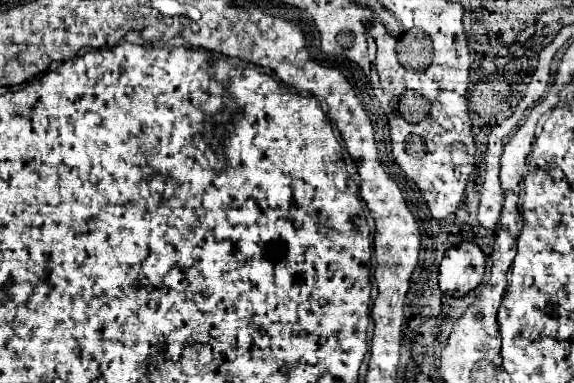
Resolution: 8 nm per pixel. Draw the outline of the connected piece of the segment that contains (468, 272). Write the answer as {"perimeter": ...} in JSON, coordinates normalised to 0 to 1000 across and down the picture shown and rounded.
{"perimeter":[[[817,629],[782,645],[765,692],[765,749],[786,775],[810,775],[845,718],[841,655]]]}

